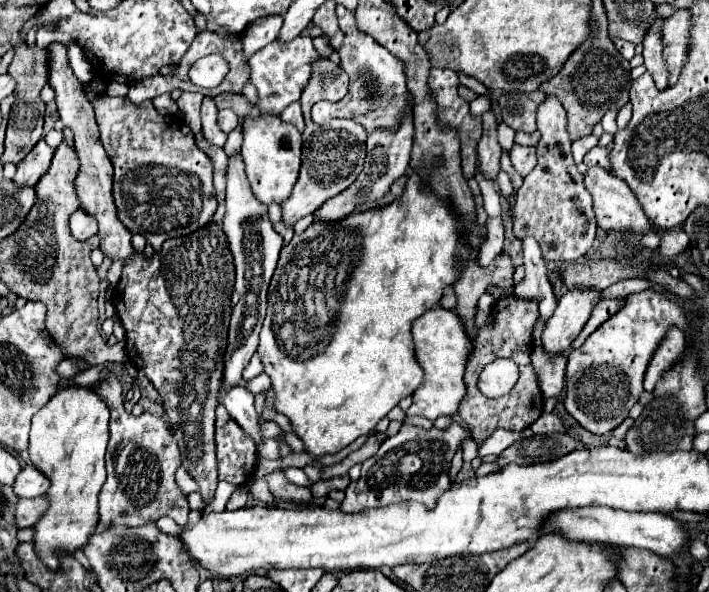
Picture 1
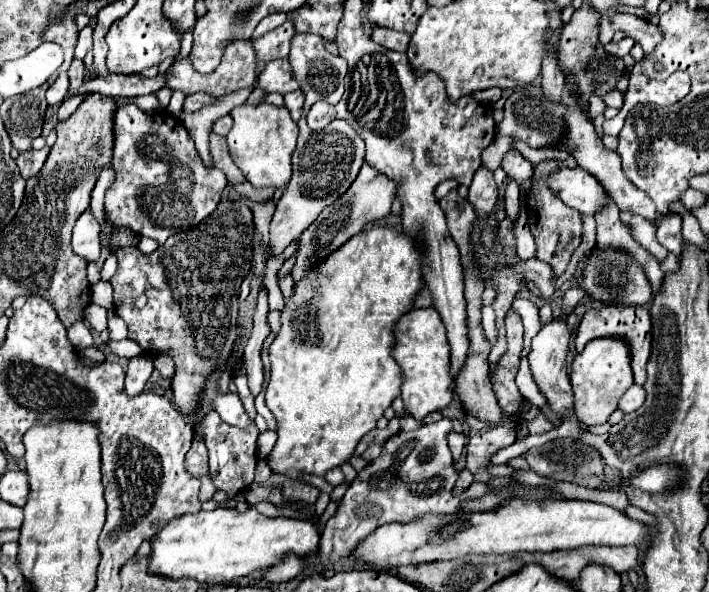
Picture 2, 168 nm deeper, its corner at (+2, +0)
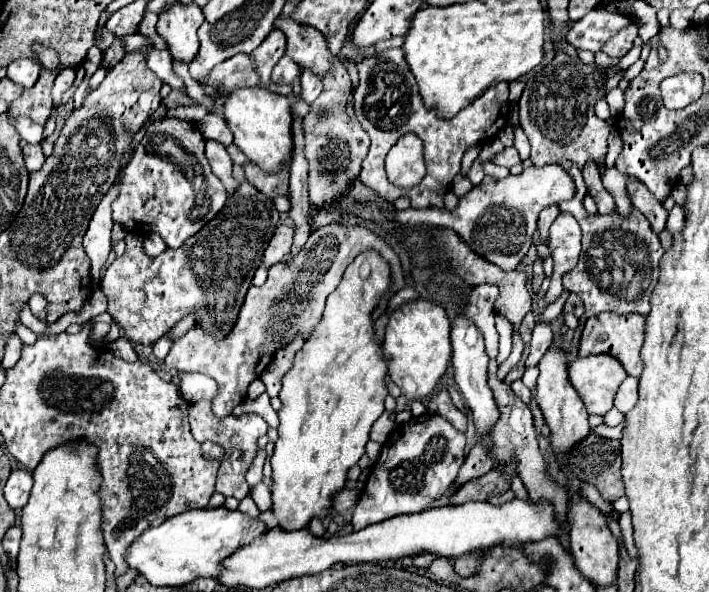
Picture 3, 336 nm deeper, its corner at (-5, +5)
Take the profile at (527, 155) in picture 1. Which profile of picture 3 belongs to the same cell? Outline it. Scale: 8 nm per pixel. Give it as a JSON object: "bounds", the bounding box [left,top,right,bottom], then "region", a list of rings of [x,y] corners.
{"bounds":[493,146,521,168],"region":[[[511,146],[511,148],[505,148],[501,154],[497,154],[497,156],[493,158],[493,162],[499,164],[499,166],[511,168],[511,166],[515,166],[515,164],[521,164],[521,158],[519,158],[519,152],[515,150],[515,146]]]}

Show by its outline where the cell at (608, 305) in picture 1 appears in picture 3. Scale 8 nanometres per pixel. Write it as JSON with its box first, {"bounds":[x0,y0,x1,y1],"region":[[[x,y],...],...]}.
{"bounds":[579,314,645,378],"region":[[[597,314],[595,318],[587,318],[585,328],[583,328],[583,336],[581,336],[581,344],[579,344],[579,356],[591,356],[591,354],[611,354],[615,358],[619,358],[619,362],[625,366],[629,376],[639,378],[639,374],[643,372],[643,360],[639,356],[639,350],[643,346],[643,338],[645,338],[645,318],[643,314]]]}

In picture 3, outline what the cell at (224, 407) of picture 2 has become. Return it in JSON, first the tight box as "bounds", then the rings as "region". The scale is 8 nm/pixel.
{"bounds":[181,374,217,402],"region":[[[183,374],[181,394],[187,402],[213,400],[217,394],[217,384],[209,376],[203,376],[203,374]]]}

